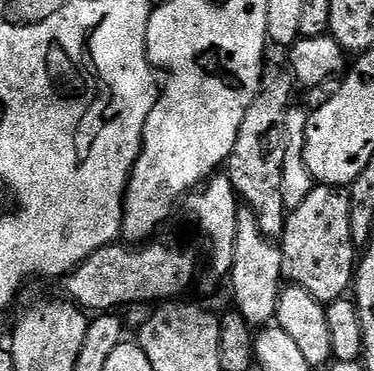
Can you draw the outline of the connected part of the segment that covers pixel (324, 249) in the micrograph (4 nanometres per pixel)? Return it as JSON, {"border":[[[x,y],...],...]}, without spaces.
{"border":[[[315,184],[304,203],[289,210],[280,248],[282,275],[287,282],[300,286],[308,291],[308,295],[312,295],[312,299],[323,303],[339,301],[347,296],[356,272],[349,192],[332,185]]]}

